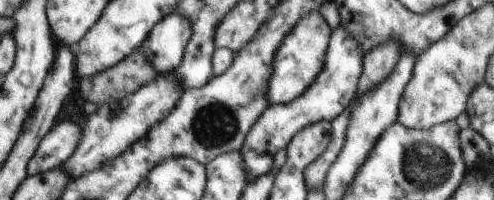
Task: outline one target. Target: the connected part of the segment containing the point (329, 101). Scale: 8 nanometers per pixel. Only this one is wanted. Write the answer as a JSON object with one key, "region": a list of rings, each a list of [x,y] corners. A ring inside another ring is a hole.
{"region":[[[342,26],[332,29],[331,32],[324,66],[313,84],[310,84],[310,88],[288,104],[269,105],[245,138],[239,151],[244,160],[244,170],[248,174],[248,183],[268,174],[274,168],[274,154],[286,148],[300,130],[317,122],[333,121],[356,96],[365,54],[360,44]]]}

